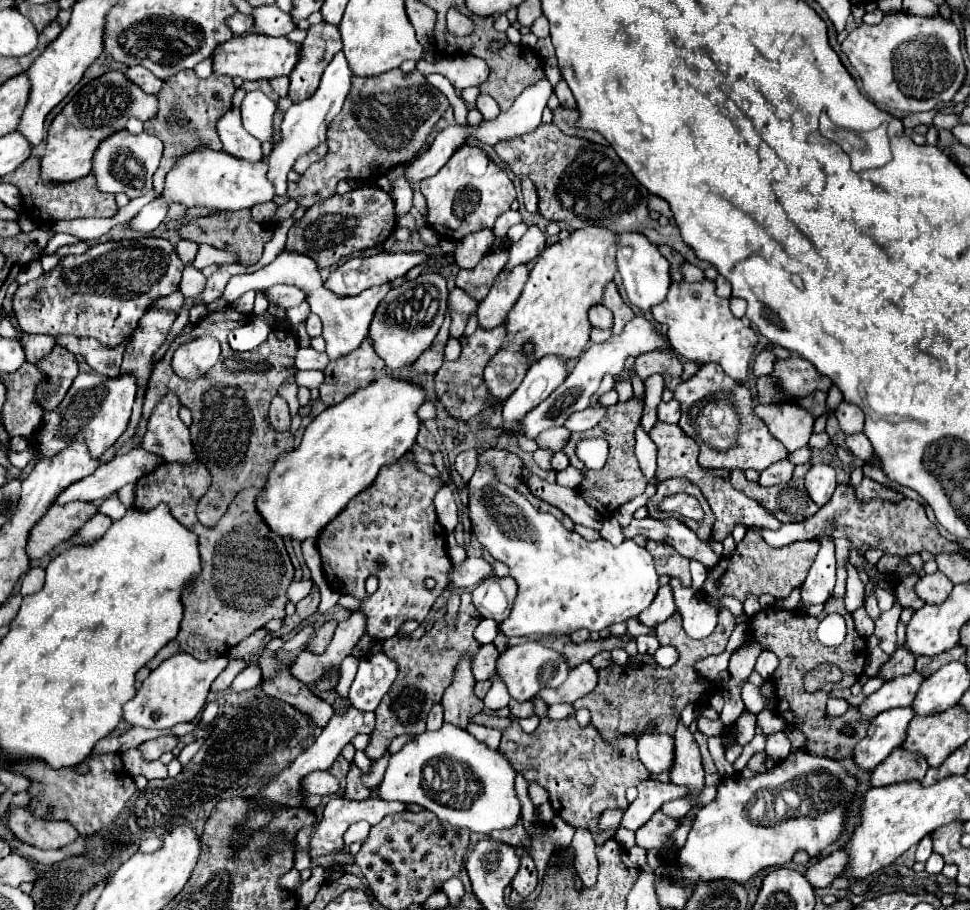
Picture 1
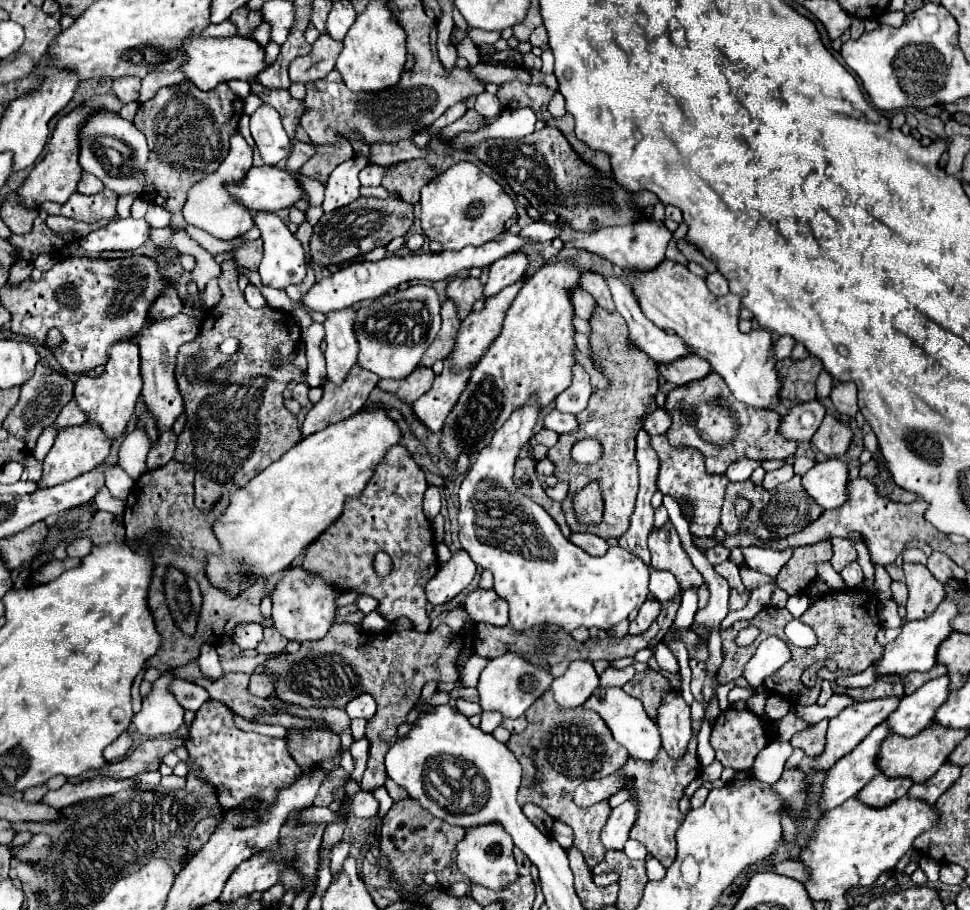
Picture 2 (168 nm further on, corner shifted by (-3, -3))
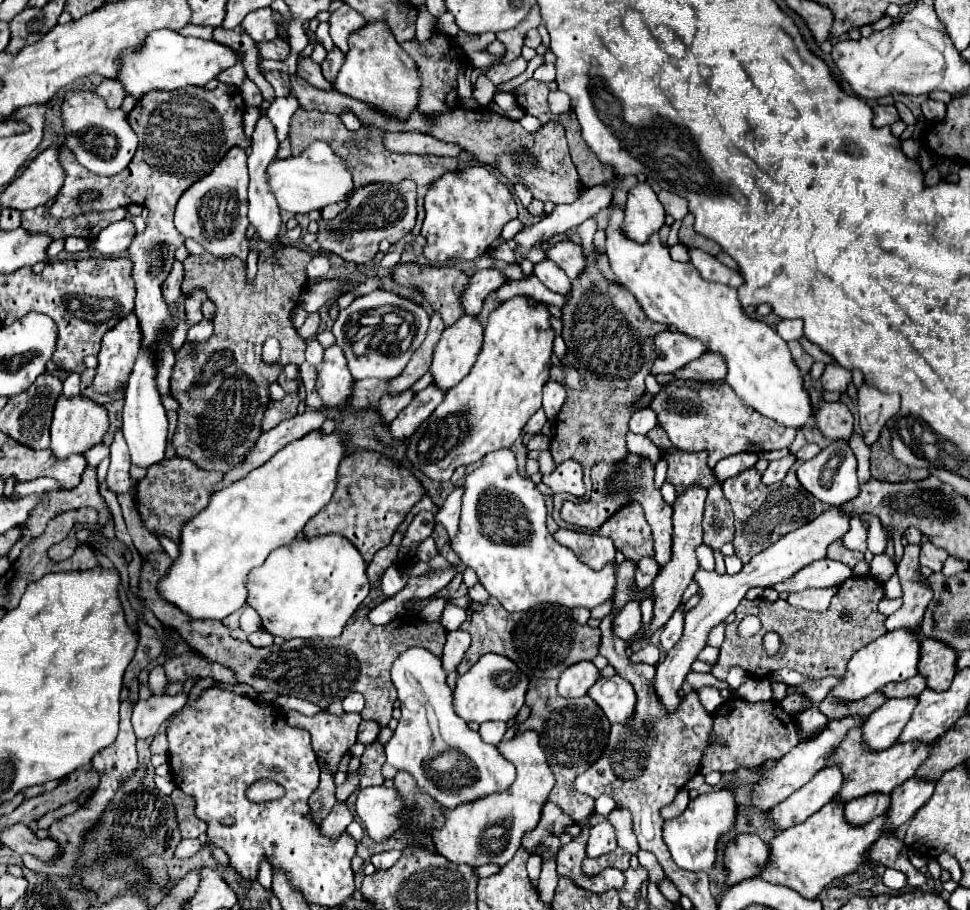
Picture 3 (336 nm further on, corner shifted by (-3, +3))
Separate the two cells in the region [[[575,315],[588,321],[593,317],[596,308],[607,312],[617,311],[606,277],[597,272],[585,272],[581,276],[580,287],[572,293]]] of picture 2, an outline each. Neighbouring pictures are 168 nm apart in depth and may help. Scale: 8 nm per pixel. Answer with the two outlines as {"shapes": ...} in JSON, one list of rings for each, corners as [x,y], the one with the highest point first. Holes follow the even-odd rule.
{"shapes":[[[[585,272],[581,276],[580,287],[590,296],[593,296],[594,301],[597,301],[598,307],[607,310],[607,312],[617,311],[609,285],[606,283],[606,277],[597,272]]],[[[581,287],[574,289],[572,301],[576,317],[582,318],[582,320],[591,319],[598,308],[597,301],[594,301],[593,296],[590,296],[589,292]]]]}

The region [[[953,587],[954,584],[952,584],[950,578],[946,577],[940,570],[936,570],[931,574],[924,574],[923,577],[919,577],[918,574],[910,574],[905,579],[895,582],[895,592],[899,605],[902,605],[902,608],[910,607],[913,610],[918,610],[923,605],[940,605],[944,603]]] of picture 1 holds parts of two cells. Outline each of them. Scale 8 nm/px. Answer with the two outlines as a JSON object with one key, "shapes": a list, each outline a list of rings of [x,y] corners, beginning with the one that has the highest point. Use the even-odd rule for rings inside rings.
{"shapes":[[[[940,570],[931,574],[924,574],[915,582],[914,592],[925,605],[940,605],[946,601],[954,584]]],[[[910,574],[905,579],[895,582],[895,592],[899,600],[899,605],[902,605],[902,608],[912,608],[913,610],[918,610],[924,604],[922,599],[918,598],[916,592],[914,592],[915,582],[918,581],[918,574]]]]}

